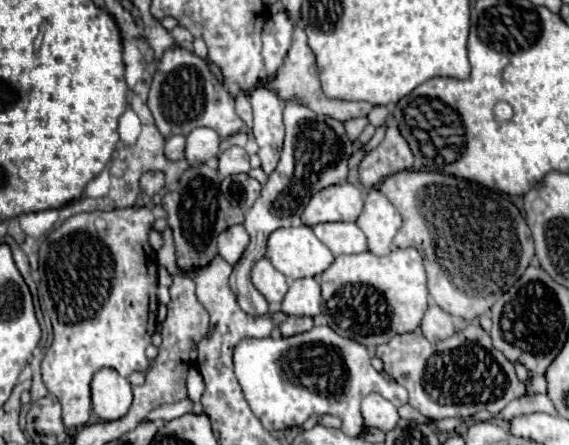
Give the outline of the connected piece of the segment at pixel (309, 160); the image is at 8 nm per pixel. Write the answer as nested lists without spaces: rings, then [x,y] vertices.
[[[283,101],[283,119],[285,119],[285,141],[279,165],[269,175],[267,185],[263,185],[261,197],[245,215],[243,225],[251,235],[251,243],[231,275],[231,289],[235,291],[241,309],[247,313],[265,313],[269,309],[265,297],[251,283],[251,269],[259,259],[265,257],[269,235],[279,227],[297,225],[297,217],[303,213],[311,195],[319,193],[329,185],[347,181],[349,175],[349,157],[353,153],[353,143],[347,139],[341,121],[321,117],[313,113],[307,105],[301,105],[299,101]]]

